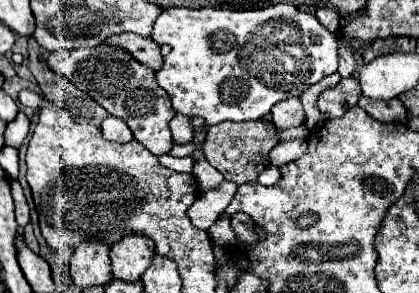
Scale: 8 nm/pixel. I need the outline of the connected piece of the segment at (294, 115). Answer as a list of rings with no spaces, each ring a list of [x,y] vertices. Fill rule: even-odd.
[[[287,98],[283,102],[277,102],[273,106],[273,110],[271,110],[271,118],[273,118],[273,124],[279,130],[301,126],[303,124],[303,118],[305,118],[301,100],[299,98]]]

